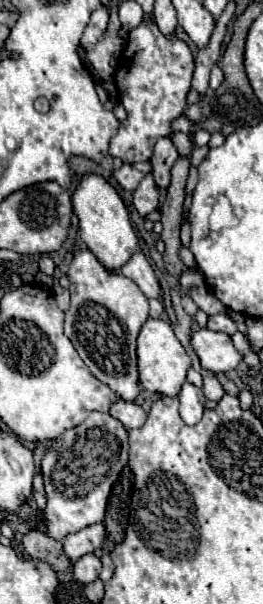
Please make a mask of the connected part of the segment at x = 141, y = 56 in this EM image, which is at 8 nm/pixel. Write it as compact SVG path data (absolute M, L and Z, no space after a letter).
M144 18L140 26L136 26L128 34L126 48L120 58L120 66L116 70L116 88L120 102L124 104L128 118L120 124L118 134L110 142L110 154L122 158L122 162L134 164L150 160L154 138L172 136L172 122L182 116L188 108L186 96L190 92L190 82L194 74L194 56L184 40L178 36L166 38L156 22Z

